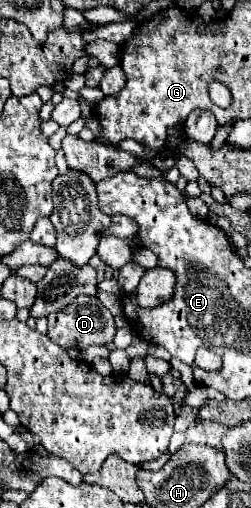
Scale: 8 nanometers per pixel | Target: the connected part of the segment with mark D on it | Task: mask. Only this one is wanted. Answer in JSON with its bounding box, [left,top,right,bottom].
[47,295,115,351]

